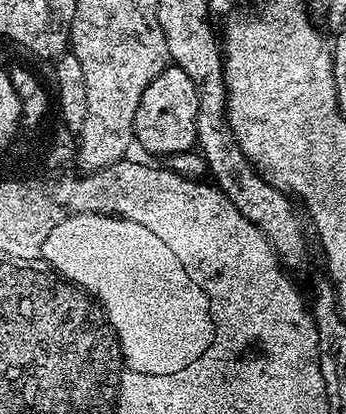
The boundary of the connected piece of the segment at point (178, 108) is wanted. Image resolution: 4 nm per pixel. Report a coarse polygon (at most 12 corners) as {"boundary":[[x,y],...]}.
{"boundary":[[169,66],[142,90],[135,140],[193,151],[198,90]]}

